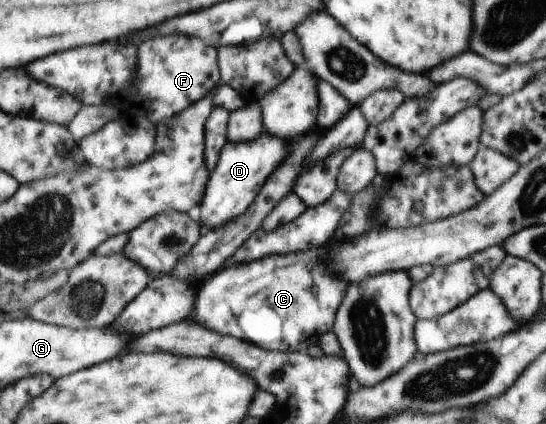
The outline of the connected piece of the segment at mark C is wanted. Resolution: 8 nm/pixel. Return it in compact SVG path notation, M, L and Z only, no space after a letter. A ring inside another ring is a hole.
M307 250L301 254L267 256L267 260L219 270L203 282L189 320L265 350L305 352L309 346L317 346L319 336L334 327L335 314L347 290L343 280L337 282L327 268L321 268L321 252Z

